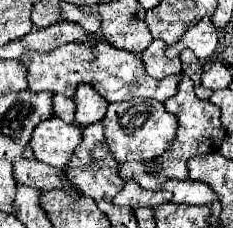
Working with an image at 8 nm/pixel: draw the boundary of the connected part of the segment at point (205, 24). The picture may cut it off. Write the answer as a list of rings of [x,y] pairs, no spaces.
[[[207,16],[201,18],[199,24],[195,24],[193,28],[189,28],[189,32],[187,32],[179,42],[167,46],[165,54],[167,54],[169,58],[175,58],[175,56],[179,56],[181,50],[185,50],[185,48],[193,50],[199,60],[211,58],[211,54],[213,54],[215,48],[217,48],[217,30],[215,30],[215,26],[211,24],[211,18],[207,18]]]

